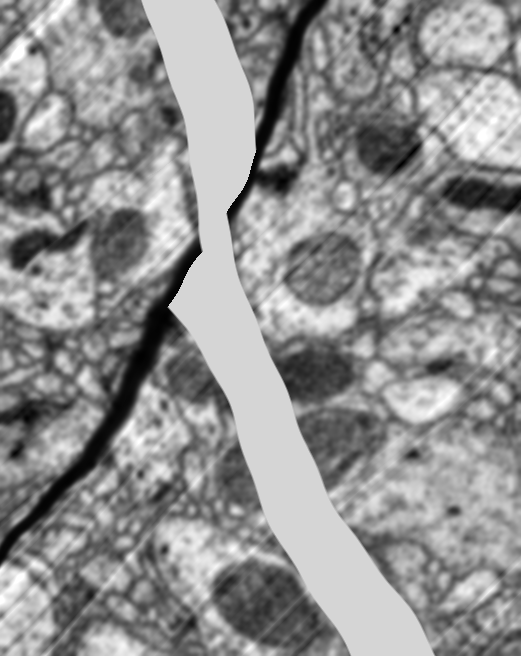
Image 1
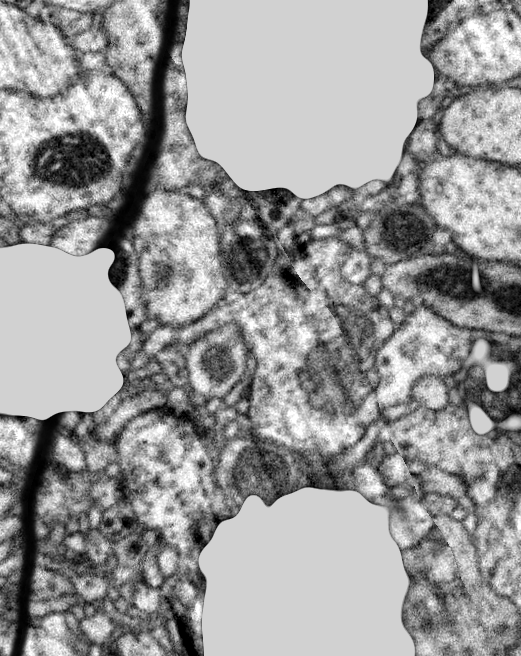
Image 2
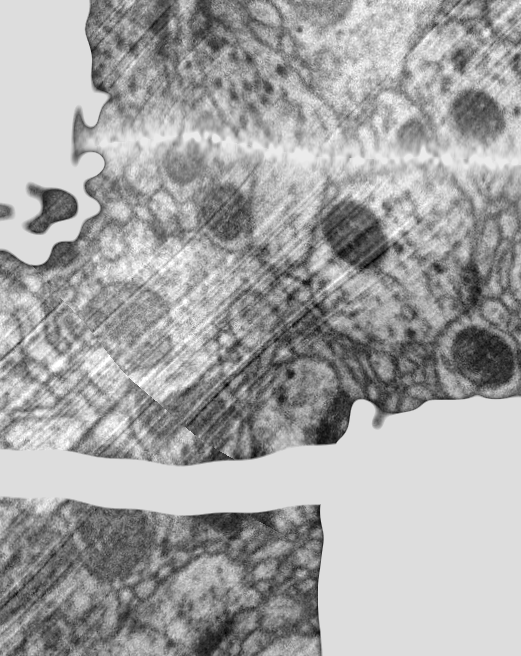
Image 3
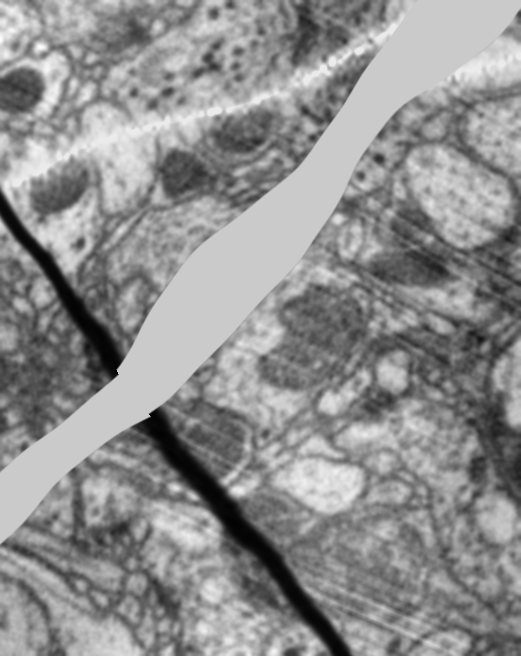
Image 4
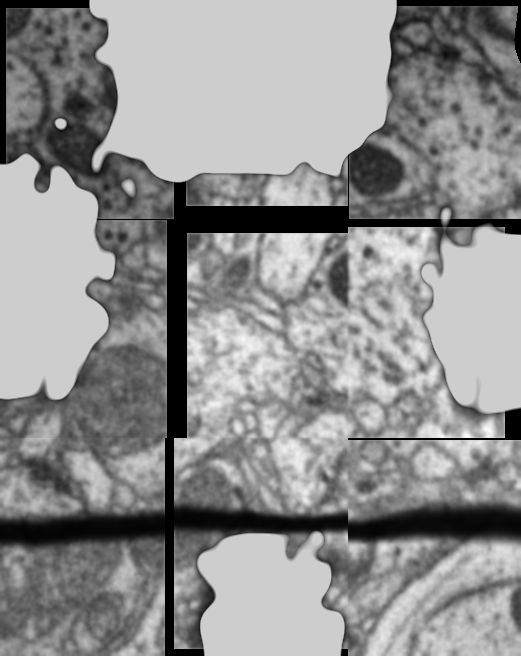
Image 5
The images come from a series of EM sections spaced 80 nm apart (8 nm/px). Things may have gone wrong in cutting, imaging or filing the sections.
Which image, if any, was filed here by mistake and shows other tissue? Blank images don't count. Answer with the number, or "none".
none

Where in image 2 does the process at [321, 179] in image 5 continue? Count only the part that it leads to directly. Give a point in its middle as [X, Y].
[177, 240]

